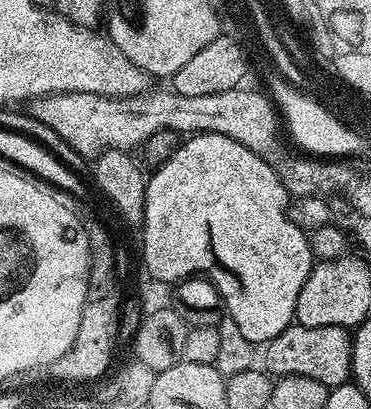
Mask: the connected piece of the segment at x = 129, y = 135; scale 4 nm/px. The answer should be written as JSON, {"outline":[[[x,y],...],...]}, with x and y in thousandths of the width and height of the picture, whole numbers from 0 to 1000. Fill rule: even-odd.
{"outline":[[[644,210],[625,220],[604,220],[604,230],[539,230],[528,240],[496,240],[496,230],[466,220],[450,220],[450,225],[396,220],[380,235],[261,235],[235,225],[164,225],[148,235],[105,235],[102,242],[78,247],[75,264],[119,311],[137,313],[194,369],[213,372],[221,381],[243,381],[240,386],[261,386],[270,374],[296,362],[369,364],[399,337],[410,337],[410,328],[445,313],[458,313],[482,328],[580,323],[668,357],[679,377],[722,396],[722,406],[733,406],[739,423],[760,438],[760,450],[784,482],[868,479],[879,484],[892,474],[911,474],[900,469],[916,467],[919,460],[946,457],[943,411],[933,396],[903,396],[889,386],[838,386],[833,379],[806,377],[790,359],[771,362],[757,328],[749,325],[755,284],[744,271],[741,247],[714,222],[712,227],[660,225],[658,218],[660,213]]]}

